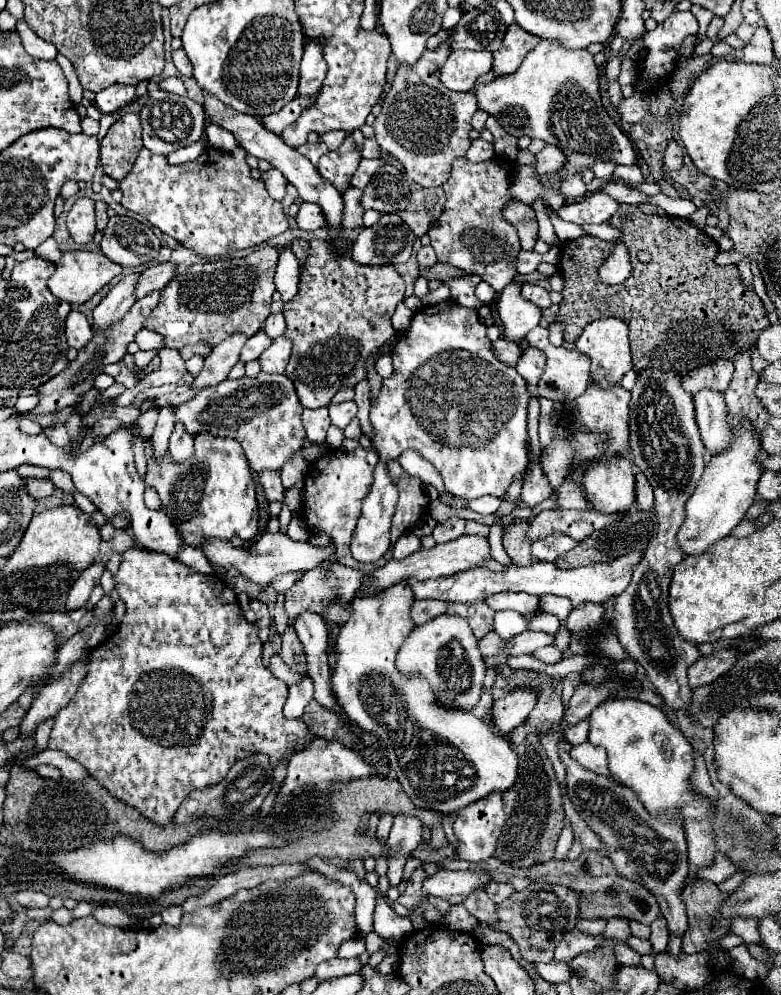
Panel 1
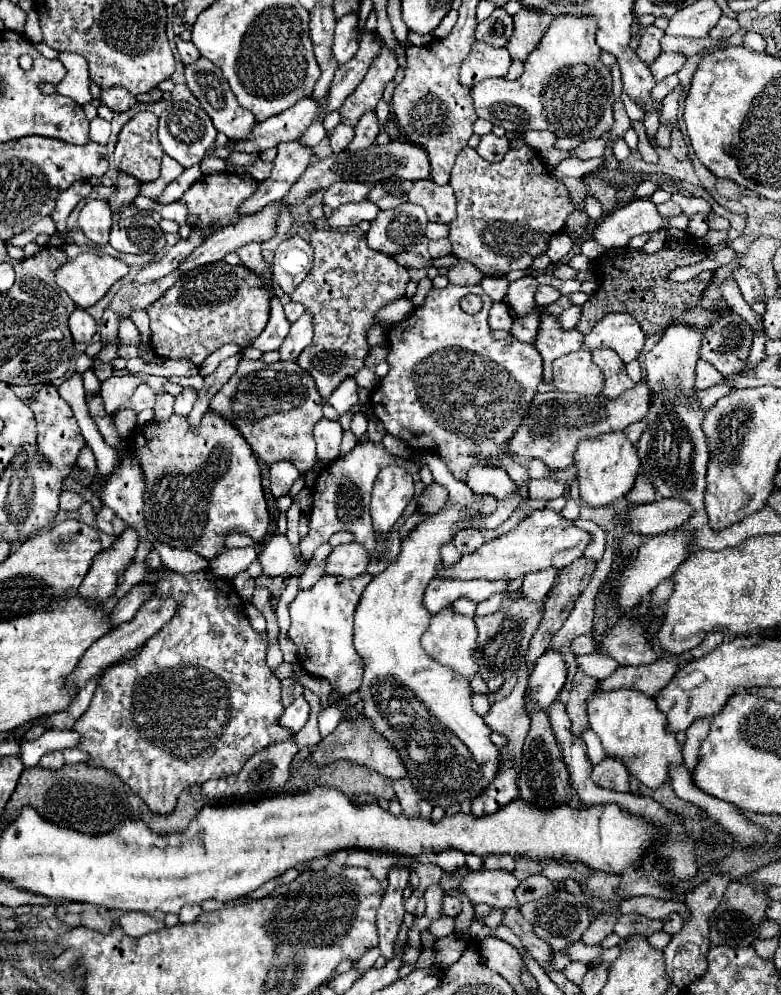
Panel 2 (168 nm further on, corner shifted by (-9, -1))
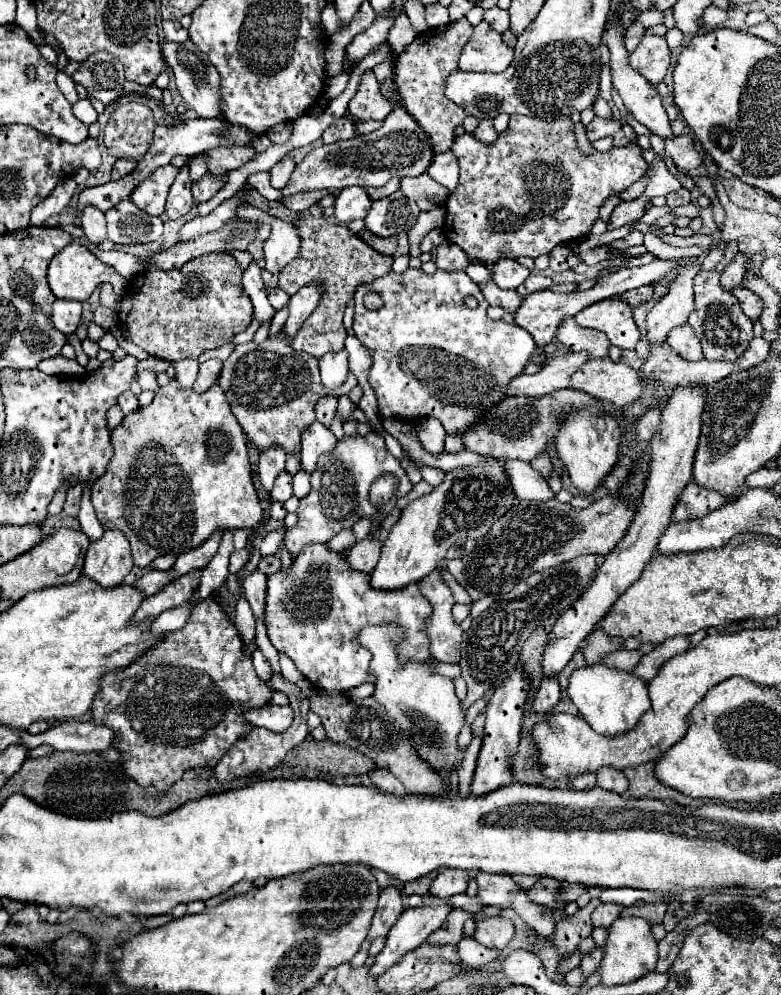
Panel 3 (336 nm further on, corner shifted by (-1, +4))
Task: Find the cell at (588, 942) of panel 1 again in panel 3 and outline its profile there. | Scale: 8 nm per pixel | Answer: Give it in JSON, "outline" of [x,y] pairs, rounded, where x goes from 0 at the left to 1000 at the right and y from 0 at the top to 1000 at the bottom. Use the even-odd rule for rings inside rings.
{"outline":[[[768,909],[758,917],[758,931],[761,933],[781,933],[781,929],[794,921],[799,911],[794,909]]]}

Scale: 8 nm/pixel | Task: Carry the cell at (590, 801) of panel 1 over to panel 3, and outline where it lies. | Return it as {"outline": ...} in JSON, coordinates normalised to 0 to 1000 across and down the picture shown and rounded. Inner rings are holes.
{"outline":[[[697,681],[691,687],[691,693],[686,697],[686,706],[681,708],[684,716],[689,716],[689,710],[712,710],[717,704],[717,689],[712,681]]]}

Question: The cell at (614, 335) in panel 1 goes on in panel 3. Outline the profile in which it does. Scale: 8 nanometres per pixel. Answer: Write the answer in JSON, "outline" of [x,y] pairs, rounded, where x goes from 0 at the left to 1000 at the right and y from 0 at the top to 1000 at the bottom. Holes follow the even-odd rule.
{"outline":[[[791,299],[763,304],[738,316],[735,320],[745,330],[761,330],[778,338],[781,346],[802,352],[812,350],[819,342],[817,328],[809,320],[809,310]]]}

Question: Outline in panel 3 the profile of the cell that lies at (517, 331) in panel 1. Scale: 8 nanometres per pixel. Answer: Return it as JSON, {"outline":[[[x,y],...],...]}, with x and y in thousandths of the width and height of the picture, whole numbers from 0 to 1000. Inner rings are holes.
{"outline":[[[643,259],[640,263],[633,265],[630,275],[633,275],[633,283],[640,289],[663,289],[679,277],[679,271],[666,267],[661,261]]]}

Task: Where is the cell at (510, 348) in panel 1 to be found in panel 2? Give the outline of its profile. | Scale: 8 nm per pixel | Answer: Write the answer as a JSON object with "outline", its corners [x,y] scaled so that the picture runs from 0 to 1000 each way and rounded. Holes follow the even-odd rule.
{"outline":[[[645,303],[630,307],[625,317],[625,325],[627,330],[630,325],[630,331],[654,331],[656,320],[650,307]]]}

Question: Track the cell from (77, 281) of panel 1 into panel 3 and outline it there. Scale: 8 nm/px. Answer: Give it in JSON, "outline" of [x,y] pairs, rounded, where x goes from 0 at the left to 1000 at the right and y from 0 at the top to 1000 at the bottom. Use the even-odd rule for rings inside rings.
{"outline":[[[87,245],[82,251],[77,251],[64,267],[61,267],[61,283],[64,283],[64,291],[69,293],[72,299],[82,299],[82,302],[100,302],[108,304],[115,299],[115,295],[133,283],[141,283],[146,287],[146,293],[151,297],[159,295],[161,291],[161,281],[138,265],[128,263],[110,247],[105,245]]]}

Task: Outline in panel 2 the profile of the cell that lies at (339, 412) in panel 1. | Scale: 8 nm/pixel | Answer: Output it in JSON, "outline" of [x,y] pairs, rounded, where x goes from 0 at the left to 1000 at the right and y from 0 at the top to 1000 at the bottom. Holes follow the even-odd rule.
{"outline":[[[440,381],[440,385],[435,385],[435,389],[430,389],[430,393],[425,393],[425,397],[420,401],[415,401],[420,407],[425,407],[435,417],[448,413],[461,401],[458,401],[458,387],[453,381]]]}

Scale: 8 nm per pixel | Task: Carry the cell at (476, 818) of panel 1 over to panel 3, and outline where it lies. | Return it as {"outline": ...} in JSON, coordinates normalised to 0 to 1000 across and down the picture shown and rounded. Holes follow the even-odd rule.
{"outline":[[[658,673],[656,679],[645,685],[645,689],[635,691],[635,695],[625,706],[617,752],[612,758],[612,768],[602,790],[604,800],[620,800],[640,790],[656,788],[656,760],[663,754],[663,740],[666,740],[668,720],[671,720],[671,702],[676,699],[676,685],[673,685],[676,681],[671,681],[663,675],[666,673]]]}

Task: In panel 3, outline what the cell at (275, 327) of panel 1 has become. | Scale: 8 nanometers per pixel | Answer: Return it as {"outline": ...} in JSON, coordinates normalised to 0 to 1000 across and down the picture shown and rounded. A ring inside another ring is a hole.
{"outline":[[[356,287],[346,289],[343,299],[346,299],[346,306],[348,306],[353,312],[361,312],[361,310],[369,306],[369,302],[371,302],[371,297],[369,297],[364,291],[359,291]]]}

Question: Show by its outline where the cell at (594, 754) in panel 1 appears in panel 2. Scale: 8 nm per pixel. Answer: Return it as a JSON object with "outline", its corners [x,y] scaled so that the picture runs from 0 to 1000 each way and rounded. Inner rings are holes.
{"outline":[[[773,763],[771,767],[766,767],[758,773],[758,783],[763,789],[784,793],[784,795],[807,795],[804,793],[804,785],[807,785],[807,777],[799,771],[796,765],[791,763]]]}

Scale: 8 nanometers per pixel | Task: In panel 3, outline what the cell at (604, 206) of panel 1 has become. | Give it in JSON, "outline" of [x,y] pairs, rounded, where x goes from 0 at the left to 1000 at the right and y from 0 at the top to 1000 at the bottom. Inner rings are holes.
{"outline":[[[604,263],[599,269],[597,269],[597,275],[612,285],[612,287],[620,287],[630,281],[630,275],[625,271],[625,267],[620,265],[612,265],[612,263]]]}

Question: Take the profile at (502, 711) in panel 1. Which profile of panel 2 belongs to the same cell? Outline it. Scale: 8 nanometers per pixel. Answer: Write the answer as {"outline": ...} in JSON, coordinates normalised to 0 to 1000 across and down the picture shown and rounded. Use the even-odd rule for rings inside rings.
{"outline":[[[699,654],[689,664],[676,682],[676,701],[686,705],[694,713],[717,698],[725,686],[725,664],[714,654]]]}

